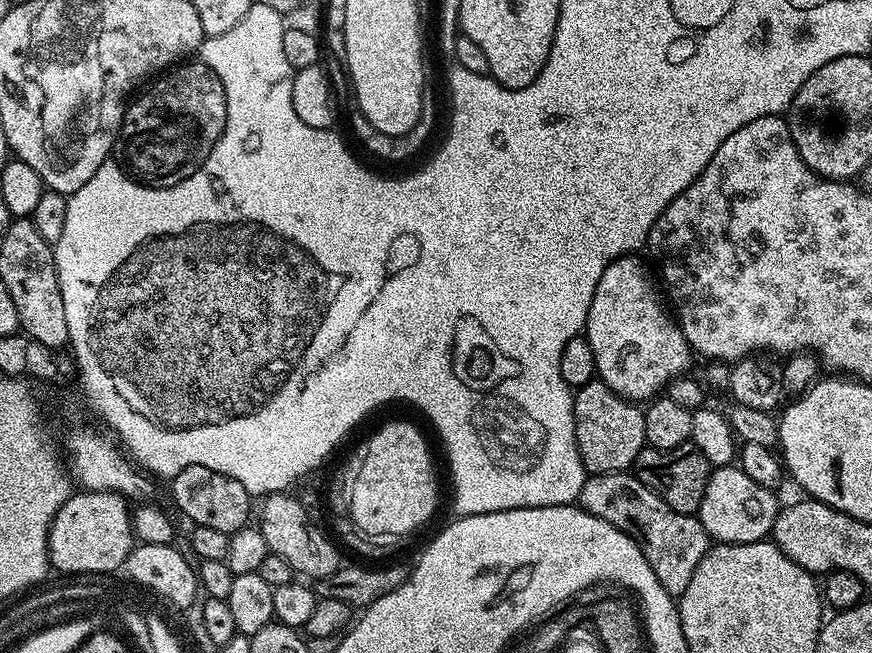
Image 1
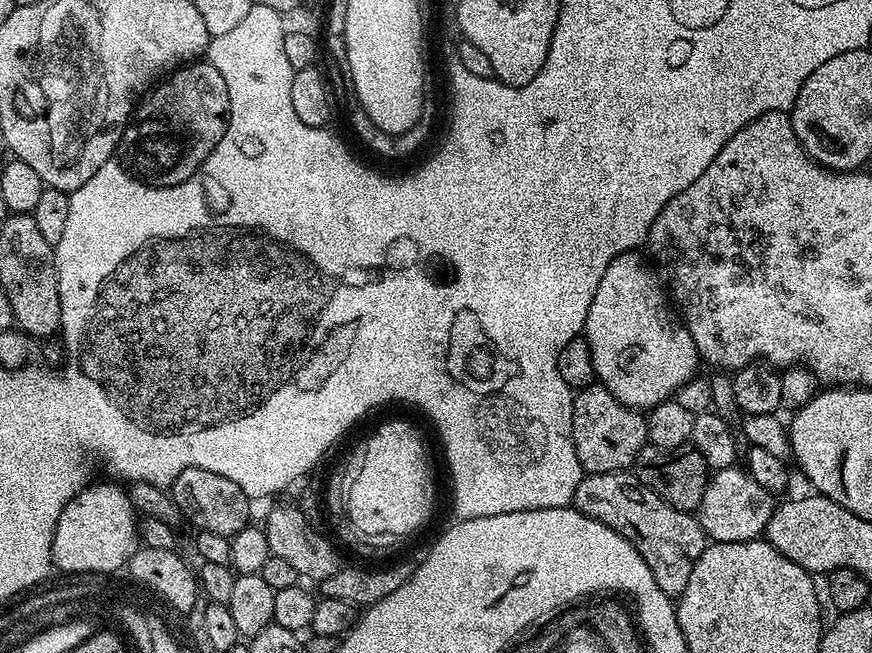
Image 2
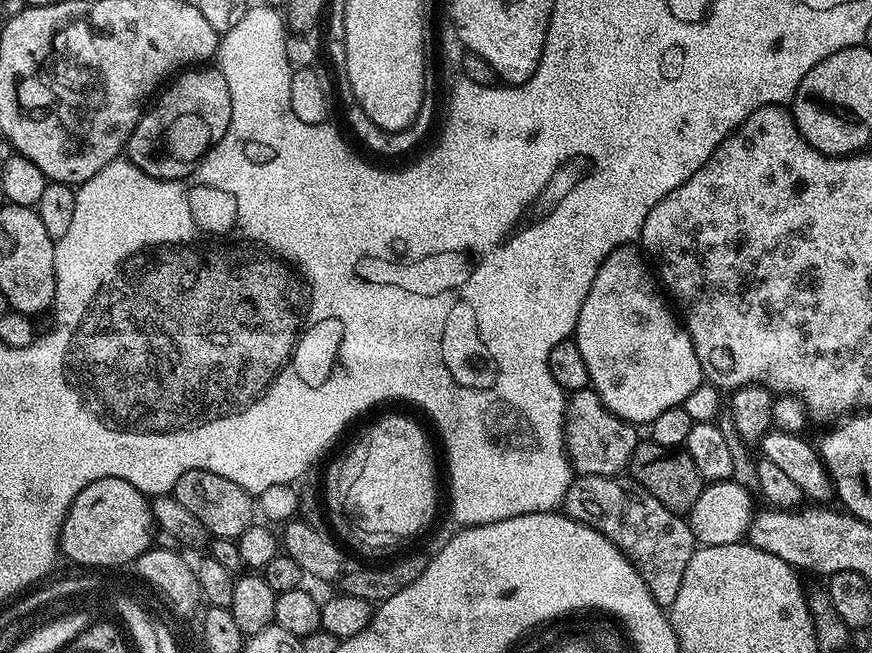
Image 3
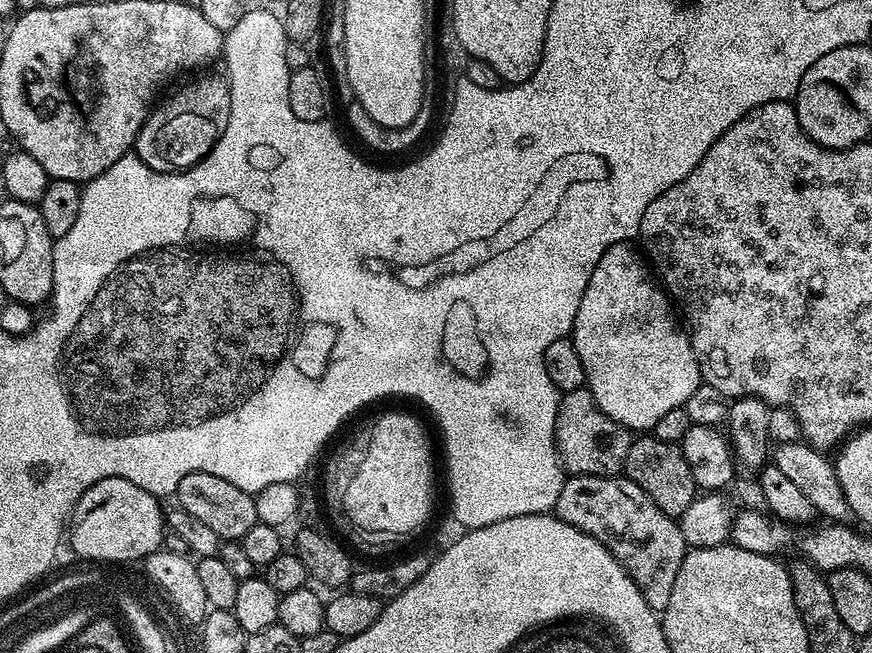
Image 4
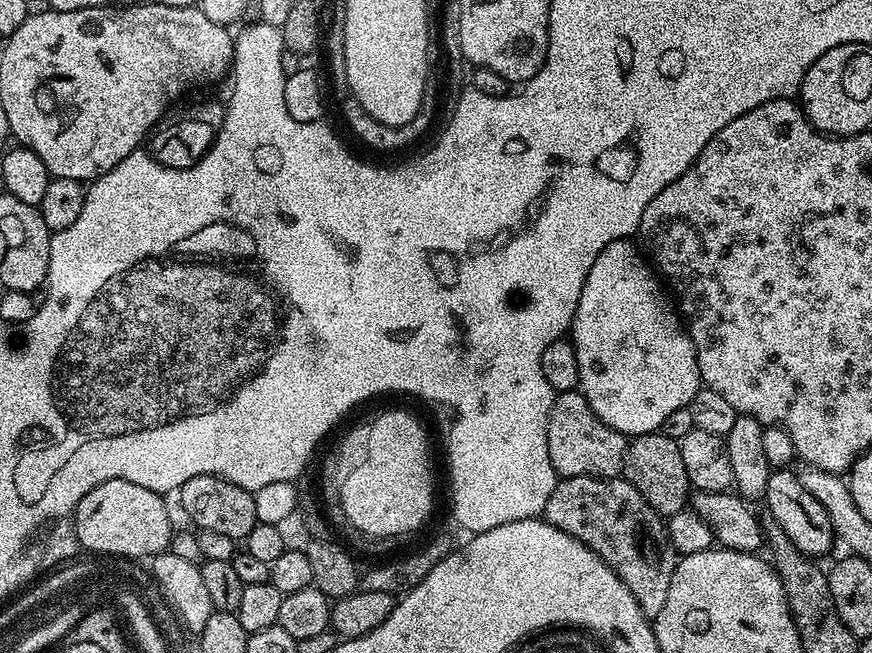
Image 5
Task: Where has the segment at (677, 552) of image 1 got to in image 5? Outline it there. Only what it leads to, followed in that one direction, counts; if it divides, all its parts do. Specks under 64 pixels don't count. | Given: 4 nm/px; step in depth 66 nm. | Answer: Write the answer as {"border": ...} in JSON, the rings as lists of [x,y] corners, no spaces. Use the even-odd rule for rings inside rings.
{"border":[[[570,476],[557,483],[550,502],[546,502],[543,519],[578,542],[594,549],[622,578],[634,594],[645,616],[655,618],[670,595],[670,578],[676,569],[678,553],[668,538],[665,521],[634,490],[629,480],[603,480],[593,476]]]}

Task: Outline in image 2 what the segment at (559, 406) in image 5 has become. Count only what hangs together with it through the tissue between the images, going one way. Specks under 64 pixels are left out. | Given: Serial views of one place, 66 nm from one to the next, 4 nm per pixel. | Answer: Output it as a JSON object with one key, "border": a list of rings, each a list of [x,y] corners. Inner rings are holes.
{"border":[[[594,382],[590,386],[579,389],[572,398],[572,437],[574,438],[574,450],[578,454],[578,462],[584,468],[585,473],[589,472],[623,472],[631,469],[636,462],[638,455],[645,444],[648,443],[648,422],[643,411],[635,408],[628,408],[622,402],[618,402],[618,398],[614,398],[614,394],[610,394],[610,390],[606,390],[604,385],[599,382]]]}

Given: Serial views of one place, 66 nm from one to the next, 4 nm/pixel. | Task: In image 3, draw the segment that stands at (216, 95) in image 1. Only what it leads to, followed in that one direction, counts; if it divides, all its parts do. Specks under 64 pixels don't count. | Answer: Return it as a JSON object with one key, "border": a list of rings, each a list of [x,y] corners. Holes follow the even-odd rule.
{"border":[[[192,66],[187,70],[181,71],[179,75],[155,97],[155,100],[134,126],[134,130],[128,139],[124,151],[126,158],[131,161],[132,164],[138,166],[143,173],[158,180],[184,179],[185,176],[188,176],[189,173],[192,172],[196,164],[199,163],[201,157],[221,140],[222,134],[226,134],[226,130],[230,126],[230,118],[232,117],[230,86],[226,86],[226,78],[220,72],[219,67]]]}

